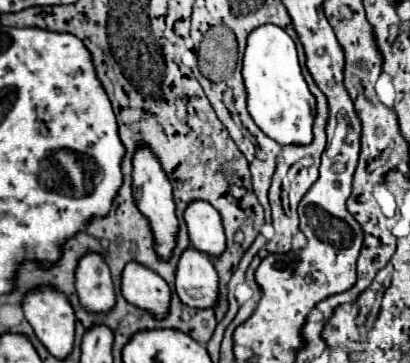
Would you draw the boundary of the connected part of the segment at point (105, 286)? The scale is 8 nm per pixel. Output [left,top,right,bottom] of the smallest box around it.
[77,254,115,314]

